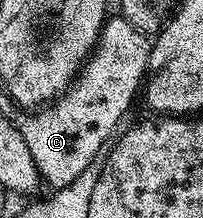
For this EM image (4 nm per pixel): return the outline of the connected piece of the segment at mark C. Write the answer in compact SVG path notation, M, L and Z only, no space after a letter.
M122 19L106 20L105 29L101 32L97 46L85 60L84 67L78 71L73 84L44 109L30 114L33 115L30 119L20 121L22 137L26 139L27 147L31 151L45 187L47 185L49 189L58 189L69 185L94 160L95 153L103 143L114 138L115 127L128 111L136 93L138 96L146 78L151 47L152 40L137 30L136 24Z

